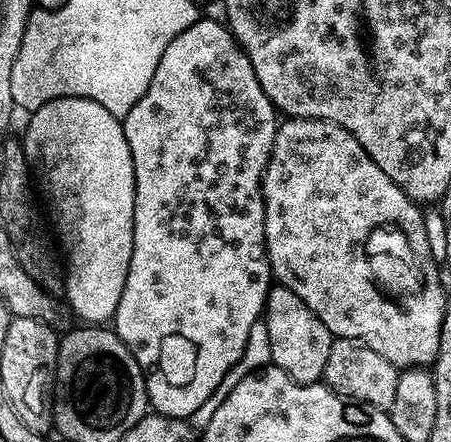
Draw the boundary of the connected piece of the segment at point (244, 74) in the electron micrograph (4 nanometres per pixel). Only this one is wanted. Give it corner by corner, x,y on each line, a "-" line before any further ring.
198,18
166,46
146,94
138,98
130,114
122,117
122,123
126,142
130,146
136,179
134,246
130,258
130,270
126,274
126,286
122,290
122,298
118,302
118,310
114,317
114,331
121,342
132,351
132,357
136,359
141,372
144,373
143,391
148,392
148,400
152,403
151,411
161,416
170,416
174,420
192,418
192,415
215,394
216,387
227,378
228,371
239,365
242,354
246,350
246,338
250,334
250,326
254,326
261,319
264,303
268,300
268,289
274,280
272,268
268,265
268,247
264,245
262,185
264,171
274,146
278,113
270,98
262,90
250,58
244,53
236,37
232,35
227,23
220,21
219,24
216,20

